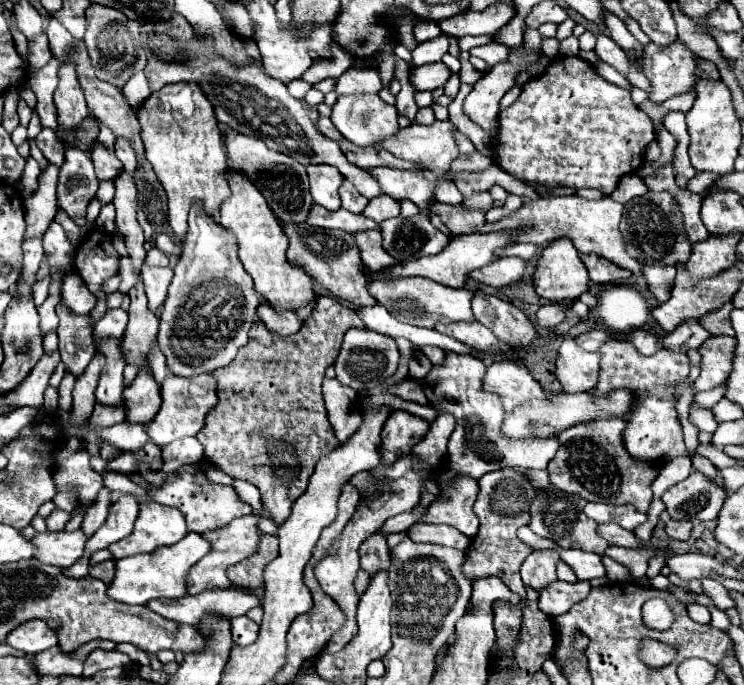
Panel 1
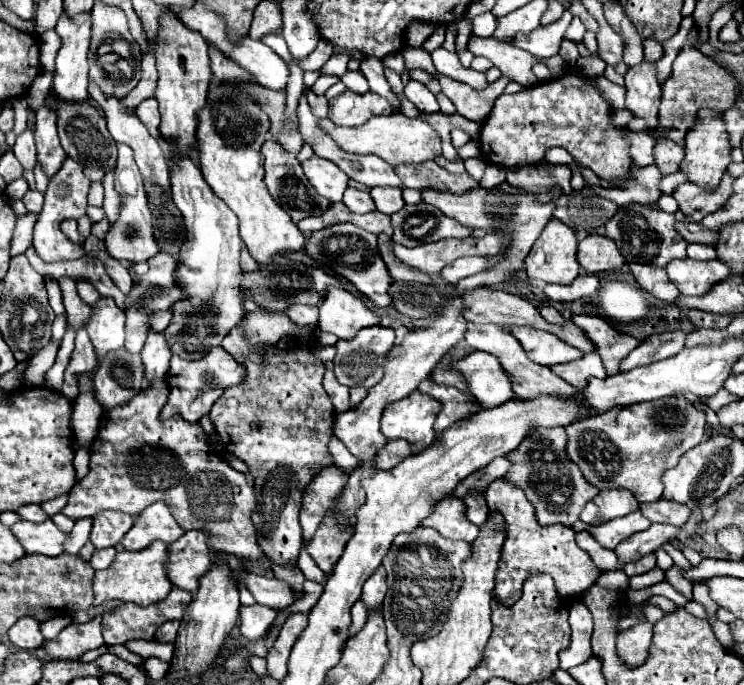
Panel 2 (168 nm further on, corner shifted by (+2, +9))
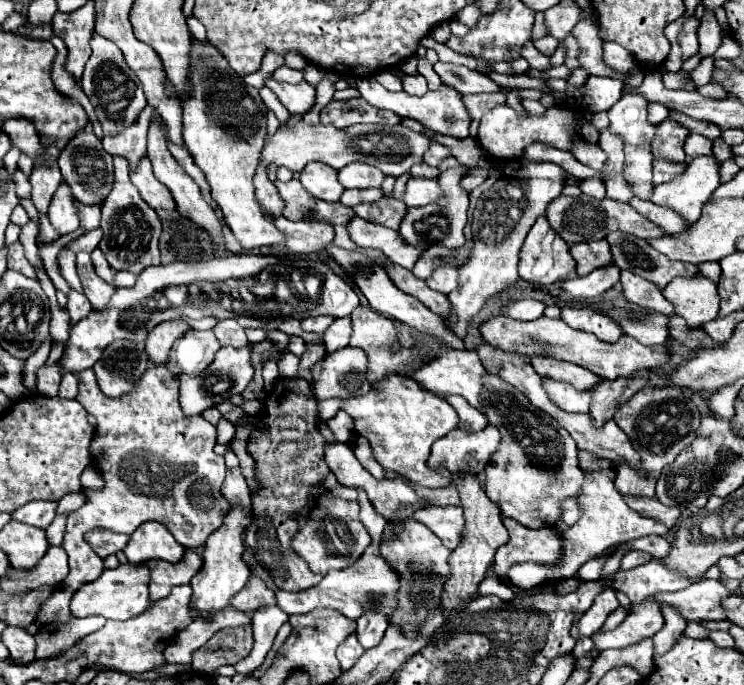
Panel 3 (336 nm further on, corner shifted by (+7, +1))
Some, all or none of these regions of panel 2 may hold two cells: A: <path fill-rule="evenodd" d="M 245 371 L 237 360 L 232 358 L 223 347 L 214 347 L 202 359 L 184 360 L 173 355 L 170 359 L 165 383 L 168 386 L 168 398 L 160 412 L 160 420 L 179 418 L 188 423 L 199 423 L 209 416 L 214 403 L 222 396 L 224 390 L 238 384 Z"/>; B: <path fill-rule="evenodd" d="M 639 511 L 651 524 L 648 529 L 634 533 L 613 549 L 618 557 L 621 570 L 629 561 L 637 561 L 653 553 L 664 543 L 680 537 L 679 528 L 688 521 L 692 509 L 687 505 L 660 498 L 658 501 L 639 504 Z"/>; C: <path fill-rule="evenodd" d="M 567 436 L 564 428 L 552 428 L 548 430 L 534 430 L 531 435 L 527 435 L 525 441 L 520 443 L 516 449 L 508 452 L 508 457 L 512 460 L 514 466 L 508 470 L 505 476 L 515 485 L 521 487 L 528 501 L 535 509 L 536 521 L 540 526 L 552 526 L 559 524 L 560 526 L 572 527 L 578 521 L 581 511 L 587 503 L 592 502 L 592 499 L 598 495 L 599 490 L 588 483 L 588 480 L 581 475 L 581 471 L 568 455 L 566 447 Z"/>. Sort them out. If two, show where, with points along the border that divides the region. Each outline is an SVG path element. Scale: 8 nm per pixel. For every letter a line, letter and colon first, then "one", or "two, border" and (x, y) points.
A: one
B: two, border (651, 523), (664, 522), (678, 528)
C: one

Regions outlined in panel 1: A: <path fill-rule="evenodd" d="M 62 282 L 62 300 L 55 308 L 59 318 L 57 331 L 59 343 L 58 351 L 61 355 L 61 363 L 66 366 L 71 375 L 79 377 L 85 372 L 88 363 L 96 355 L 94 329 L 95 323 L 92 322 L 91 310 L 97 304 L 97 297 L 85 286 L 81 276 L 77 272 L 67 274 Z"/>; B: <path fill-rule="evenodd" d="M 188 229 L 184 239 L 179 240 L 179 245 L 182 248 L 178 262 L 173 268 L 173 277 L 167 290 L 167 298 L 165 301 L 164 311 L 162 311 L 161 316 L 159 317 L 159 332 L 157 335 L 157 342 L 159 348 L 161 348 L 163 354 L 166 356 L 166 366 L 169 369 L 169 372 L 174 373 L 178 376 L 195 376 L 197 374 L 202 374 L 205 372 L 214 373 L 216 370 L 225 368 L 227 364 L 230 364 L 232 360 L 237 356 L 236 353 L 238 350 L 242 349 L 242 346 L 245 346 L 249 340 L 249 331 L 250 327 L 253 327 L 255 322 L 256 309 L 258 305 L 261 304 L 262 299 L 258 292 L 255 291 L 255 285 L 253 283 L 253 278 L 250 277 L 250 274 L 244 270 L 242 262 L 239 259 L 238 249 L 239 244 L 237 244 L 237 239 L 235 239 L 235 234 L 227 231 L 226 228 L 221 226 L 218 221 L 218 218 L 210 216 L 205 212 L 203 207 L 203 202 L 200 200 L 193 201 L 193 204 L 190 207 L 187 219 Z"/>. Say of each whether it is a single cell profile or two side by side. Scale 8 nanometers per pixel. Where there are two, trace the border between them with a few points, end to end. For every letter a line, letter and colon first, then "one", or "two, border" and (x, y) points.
A: two, border (59, 303), (67, 305), (80, 315), (88, 314)
B: one

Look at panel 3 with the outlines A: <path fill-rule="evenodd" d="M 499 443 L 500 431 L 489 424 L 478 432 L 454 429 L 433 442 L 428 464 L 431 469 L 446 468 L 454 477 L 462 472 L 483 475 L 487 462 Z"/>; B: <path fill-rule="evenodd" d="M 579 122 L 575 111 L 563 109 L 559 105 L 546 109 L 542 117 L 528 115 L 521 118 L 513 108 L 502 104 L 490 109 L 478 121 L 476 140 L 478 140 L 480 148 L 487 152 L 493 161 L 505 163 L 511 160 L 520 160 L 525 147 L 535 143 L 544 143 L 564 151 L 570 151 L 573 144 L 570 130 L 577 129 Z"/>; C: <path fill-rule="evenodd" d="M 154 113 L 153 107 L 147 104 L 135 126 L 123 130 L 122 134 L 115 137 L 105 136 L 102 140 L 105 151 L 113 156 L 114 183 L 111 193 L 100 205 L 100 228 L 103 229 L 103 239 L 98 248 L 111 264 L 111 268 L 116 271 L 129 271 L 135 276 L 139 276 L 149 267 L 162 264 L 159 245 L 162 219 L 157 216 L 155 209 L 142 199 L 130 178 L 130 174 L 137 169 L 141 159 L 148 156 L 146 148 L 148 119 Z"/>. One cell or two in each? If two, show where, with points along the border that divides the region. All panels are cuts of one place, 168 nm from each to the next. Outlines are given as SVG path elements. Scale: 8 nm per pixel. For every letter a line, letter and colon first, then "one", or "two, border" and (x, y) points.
A: one
B: one
C: two, border (113, 156), (123, 156), (128, 162), (131, 172)

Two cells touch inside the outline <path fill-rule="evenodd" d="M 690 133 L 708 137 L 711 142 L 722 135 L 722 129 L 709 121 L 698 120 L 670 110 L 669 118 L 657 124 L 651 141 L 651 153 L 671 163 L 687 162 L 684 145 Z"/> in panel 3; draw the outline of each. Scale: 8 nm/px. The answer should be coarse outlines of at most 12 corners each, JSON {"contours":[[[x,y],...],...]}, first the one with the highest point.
{"contours":[[[670,110],[674,119],[690,133],[708,137],[711,142],[722,135],[722,129],[709,121],[685,116]],[[674,119],[657,124],[651,153],[671,163],[687,162],[690,131]]]}

